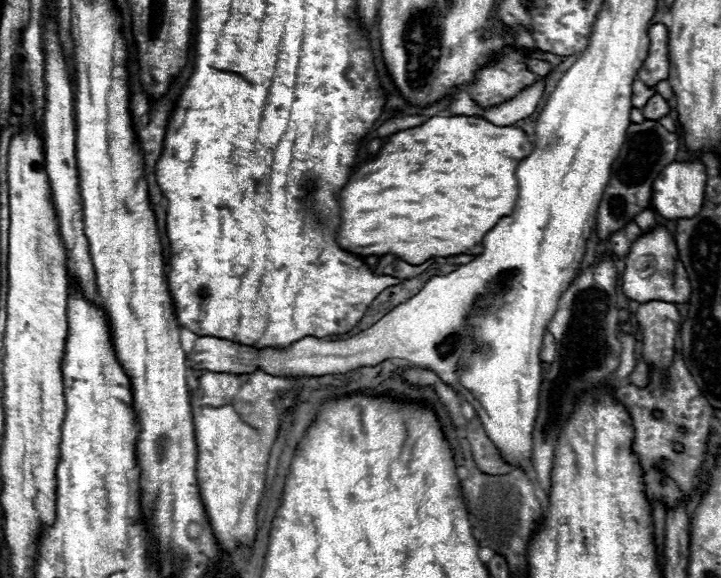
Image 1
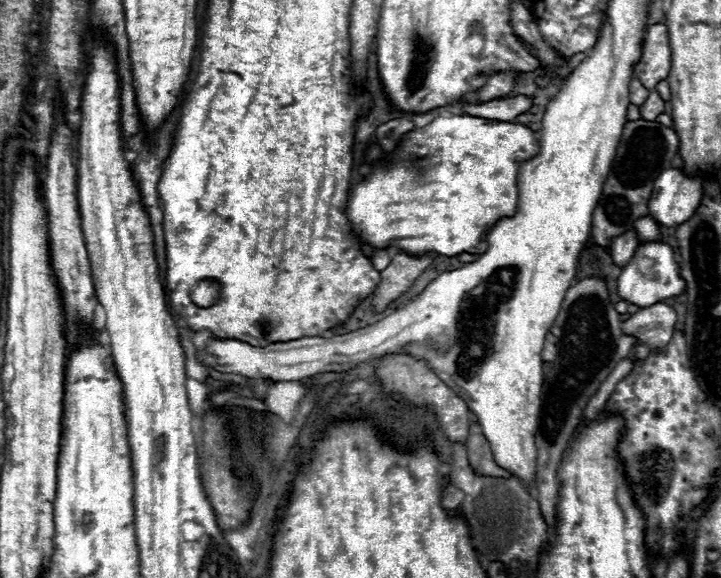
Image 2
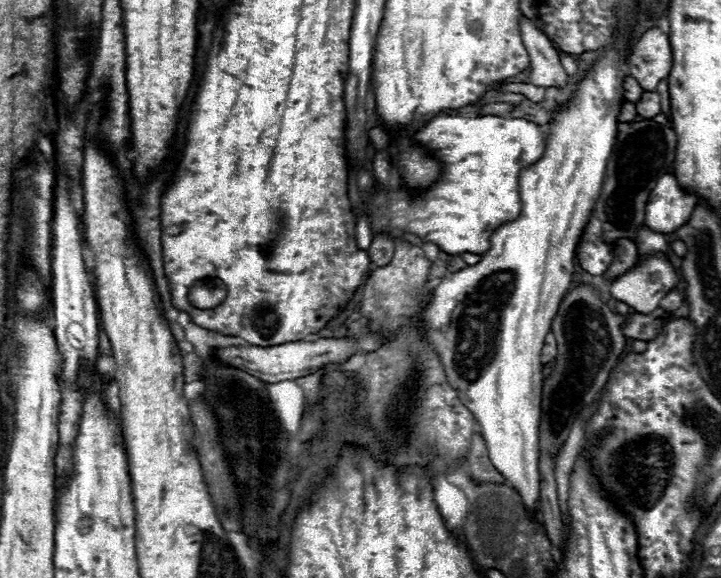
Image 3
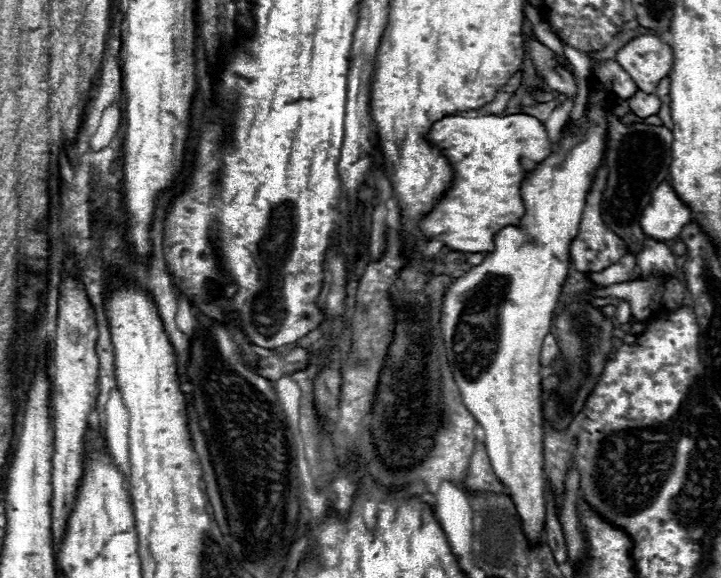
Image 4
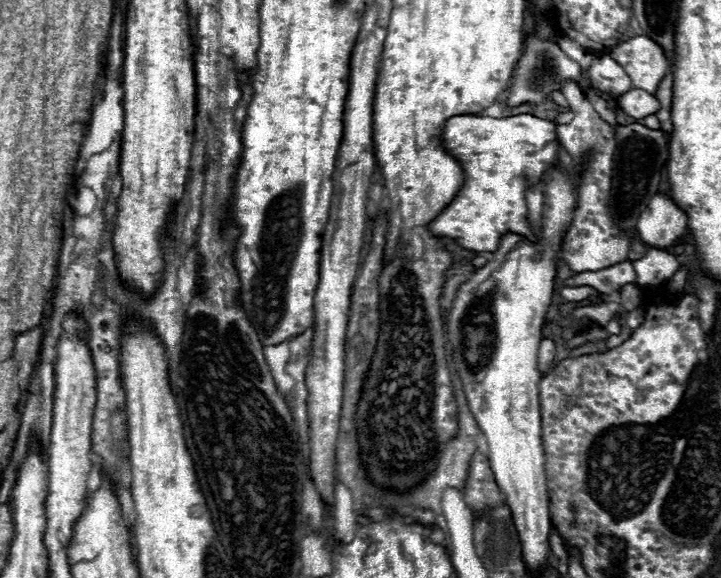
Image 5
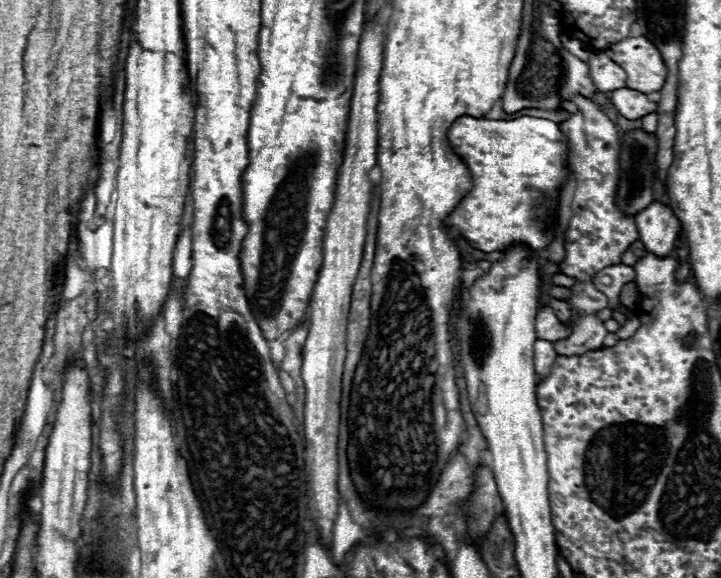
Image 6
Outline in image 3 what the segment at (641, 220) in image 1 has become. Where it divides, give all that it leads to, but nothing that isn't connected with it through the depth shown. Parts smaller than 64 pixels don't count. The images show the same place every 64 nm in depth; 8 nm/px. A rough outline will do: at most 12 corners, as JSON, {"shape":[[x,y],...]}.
{"shape":[[642,226],[638,232],[638,256],[670,254],[662,234]]}

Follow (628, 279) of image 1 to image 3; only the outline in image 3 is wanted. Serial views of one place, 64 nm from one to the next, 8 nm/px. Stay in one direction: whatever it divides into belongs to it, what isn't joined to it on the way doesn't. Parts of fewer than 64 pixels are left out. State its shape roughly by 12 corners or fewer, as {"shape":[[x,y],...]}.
{"shape":[[652,258],[610,286],[612,298],[654,312],[678,284],[668,258]]}

